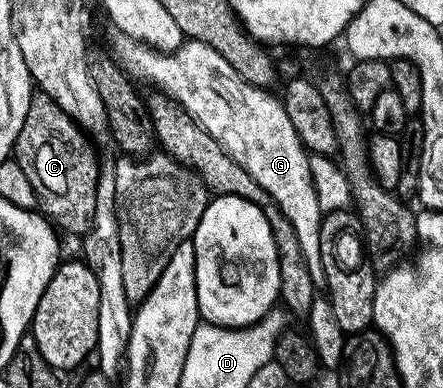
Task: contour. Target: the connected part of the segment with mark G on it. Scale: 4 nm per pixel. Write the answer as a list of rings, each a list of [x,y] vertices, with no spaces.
[[[119,31],[114,35],[110,44],[113,56],[128,76],[137,82],[149,82],[163,96],[172,98],[255,179],[258,187],[272,196],[282,215],[290,219],[294,235],[298,235],[310,275],[317,283],[323,282],[320,254],[322,210],[310,175],[310,154],[298,139],[294,123],[290,123],[290,115],[284,110],[283,100],[277,94],[275,97],[275,92],[246,83],[246,79],[242,79],[242,75],[238,75],[238,71],[214,51],[214,47],[201,41],[188,39],[172,53],[160,53],[133,36]]]

